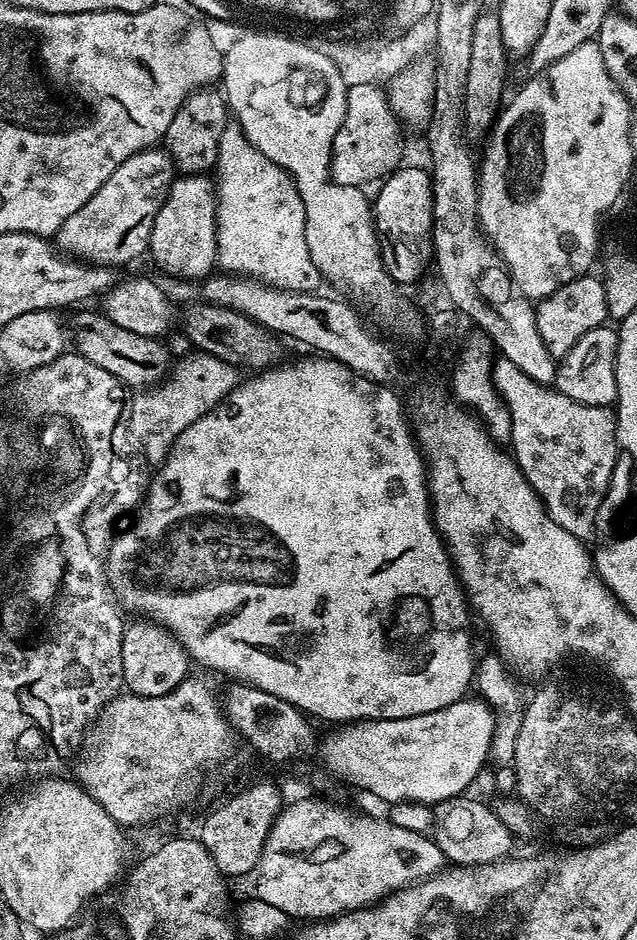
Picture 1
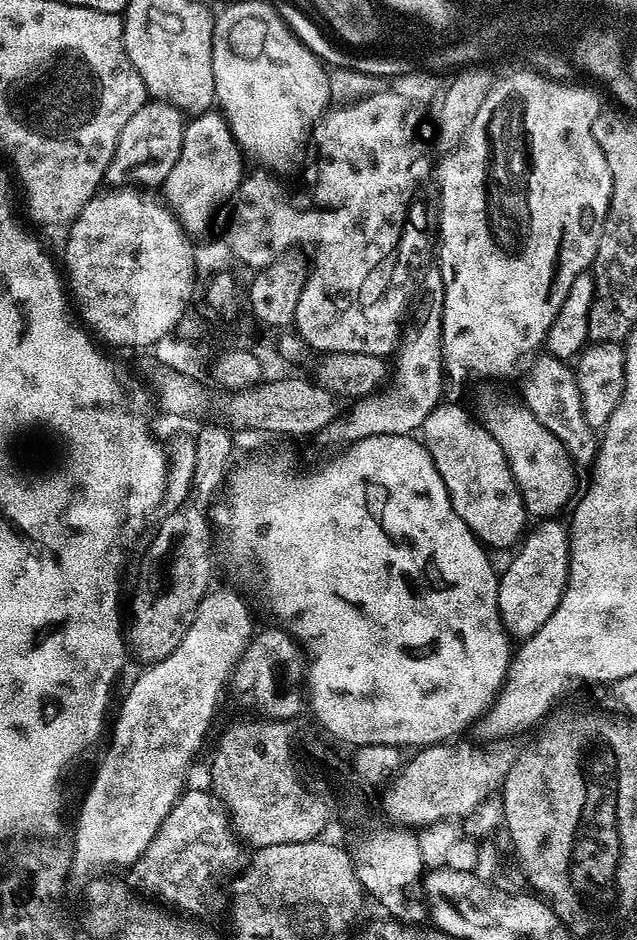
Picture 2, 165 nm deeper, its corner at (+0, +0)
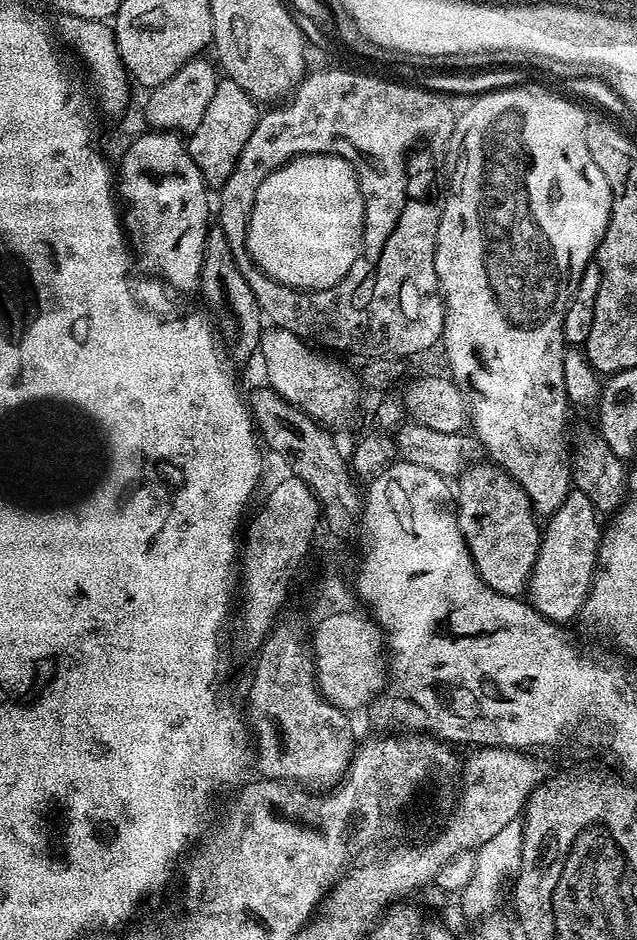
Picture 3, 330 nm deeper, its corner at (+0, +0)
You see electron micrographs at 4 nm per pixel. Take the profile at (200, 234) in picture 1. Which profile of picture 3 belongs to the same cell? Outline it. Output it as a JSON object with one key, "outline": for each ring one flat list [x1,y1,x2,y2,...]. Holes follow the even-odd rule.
{"outline":[[224,78,217,83,216,93,214,98,210,98,210,106,206,106,202,122,191,133,192,140,190,136,186,144,200,171,203,172,205,181,223,182,231,174,236,164,236,157,246,146,247,139,257,124,256,108,258,108,257,101,253,100,235,80]]}

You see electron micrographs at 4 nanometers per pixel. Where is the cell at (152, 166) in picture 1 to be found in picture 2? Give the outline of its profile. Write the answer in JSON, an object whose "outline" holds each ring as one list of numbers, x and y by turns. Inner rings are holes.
{"outline":[[158,99,144,103,130,118,130,122,122,126,120,145,116,147,116,154,108,167,107,183,110,182,109,185,112,186,159,189,170,170,174,170,174,162,178,162,178,154,184,141,185,123,185,113,178,111,172,104,165,104]]}

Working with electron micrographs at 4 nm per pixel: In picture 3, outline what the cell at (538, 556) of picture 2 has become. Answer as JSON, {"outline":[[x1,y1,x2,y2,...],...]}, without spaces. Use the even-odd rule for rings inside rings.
{"outline":[[574,488,562,506,549,515,548,524,545,523,535,570,526,592,529,603,556,623,570,623,568,621,583,611,588,600,599,563,600,540,604,529,598,518,600,514,593,499,584,491]]}

